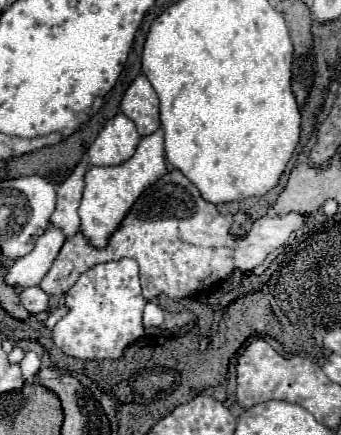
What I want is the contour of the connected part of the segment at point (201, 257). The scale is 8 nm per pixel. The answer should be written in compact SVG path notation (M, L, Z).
M170 170L136 200L104 250L92 248L80 232L74 238L66 238L52 268L42 278L40 288L52 296L60 296L76 282L78 274L90 266L132 258L140 266L140 282L146 300L156 298L160 292L168 294L172 300L180 300L198 290L212 288L234 268L250 272L254 266L262 264L262 260L272 250L282 246L290 232L302 230L310 218L312 216L298 212L284 216L264 216L254 222L254 228L244 240L238 240L230 234L232 216L220 214L214 204L206 202L198 188L182 172Z

